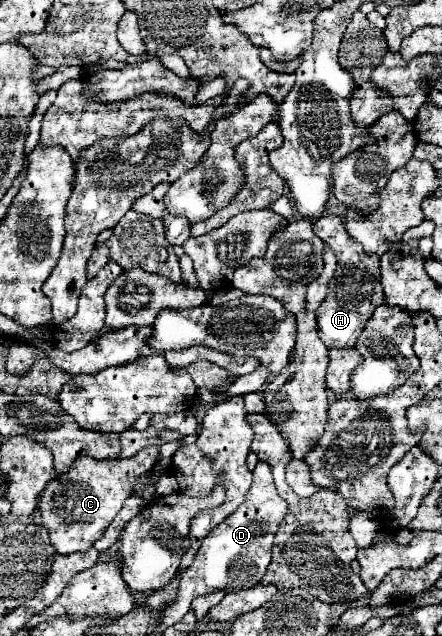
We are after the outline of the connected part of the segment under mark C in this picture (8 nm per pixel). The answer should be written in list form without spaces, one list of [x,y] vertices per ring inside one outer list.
[[[137,455],[113,463],[79,457],[69,473],[57,475],[53,481],[49,481],[49,485],[41,493],[39,515],[57,553],[67,555],[75,551],[87,551],[105,533],[109,523],[123,507],[123,501],[133,493],[137,477],[141,477],[141,473],[147,473],[145,463],[137,465],[137,461]]]

